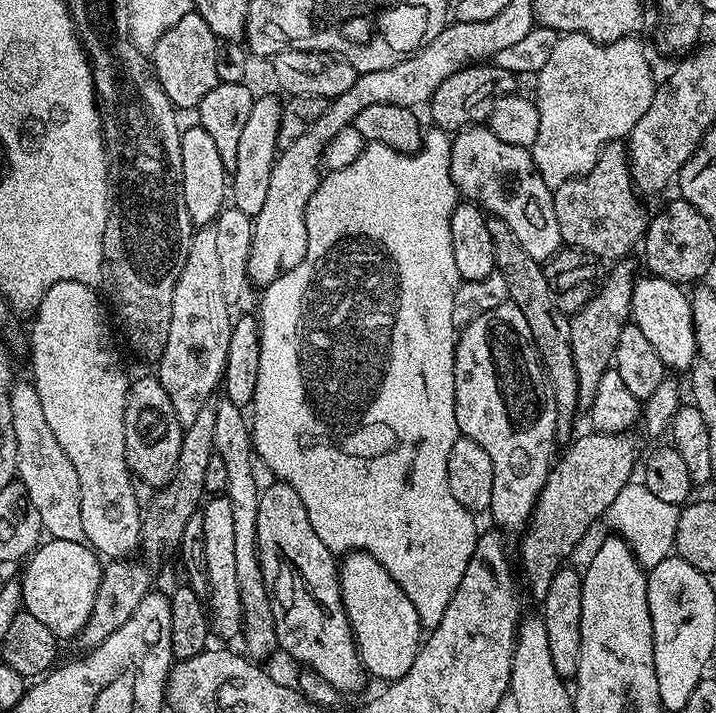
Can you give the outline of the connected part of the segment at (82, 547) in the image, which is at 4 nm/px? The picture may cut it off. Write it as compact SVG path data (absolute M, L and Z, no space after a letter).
M48 538L32 553L27 564L24 580L22 579L23 611L34 614L34 618L38 618L38 622L44 623L58 638L79 637L80 631L84 629L90 618L90 610L94 610L94 598L98 594L102 571L101 557L87 543Z

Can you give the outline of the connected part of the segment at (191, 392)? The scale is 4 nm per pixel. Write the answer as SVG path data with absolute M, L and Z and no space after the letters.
M200 226L188 243L186 262L174 286L174 302L170 314L170 334L166 350L158 361L158 379L174 406L181 426L198 418L198 410L213 398L212 391L221 387L226 366L226 350L230 350L230 334L234 323L230 306L222 298L222 273L216 249L214 227Z

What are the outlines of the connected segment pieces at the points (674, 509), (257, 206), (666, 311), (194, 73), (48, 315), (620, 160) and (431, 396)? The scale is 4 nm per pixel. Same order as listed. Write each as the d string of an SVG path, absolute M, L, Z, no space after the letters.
M629 482L618 494L618 498L614 498L606 516L607 519L612 519L613 526L617 528L613 529L631 544L641 568L650 570L658 566L658 562L673 555L680 508L670 502L662 502L662 498L650 494L643 482Z
M257 95L253 99L250 118L246 118L246 127L238 141L238 162L230 172L231 205L253 218L266 202L266 194L270 190L270 174L278 155L278 126L282 122L284 105L281 97L276 96Z
M651 274L637 279L632 291L631 323L646 334L650 346L658 350L658 358L662 358L665 369L684 368L691 369L695 362L696 342L695 328L692 321L692 301L689 293L681 285L672 284L660 276Z
M194 10L187 12L181 20L174 22L174 26L170 26L170 30L166 30L150 54L151 67L166 98L170 98L177 109L199 109L202 98L206 98L218 82L218 38L214 30L210 30L210 26L206 26L204 19Z
M60 280L50 286L50 290L46 290L40 305L34 310L36 321L32 326L30 324L30 380L36 385L36 393L42 402L42 414L46 414L46 423L50 425L50 430L54 430L58 446L66 450L66 458L70 458L74 470L78 472L82 530L87 543L101 557L128 558L135 553L132 551L141 547L142 509L141 502L136 501L136 492L132 489L134 480L129 473L128 463L124 460L124 407L130 376L124 373L120 356L116 353L116 344L112 341L112 332L104 325L109 313L102 300L100 305L96 290L95 287L77 280Z
M620 142L608 145L590 171L567 180L552 193L561 241L565 245L573 244L574 247L581 248L584 254L592 258L605 256L606 259L615 261L627 257L624 255L635 244L637 247L650 219L649 213L644 213L639 198L641 199L632 183L632 169L625 145Z
M435 126L429 127L429 129L429 132L427 129L423 133L420 151L418 152L409 154L399 152L385 144L369 143L365 147L364 153L354 162L350 162L350 166L346 166L337 172L328 172L321 179L318 190L312 195L316 200L316 284L292 284L292 282L288 282L288 280L279 276L276 281L267 285L267 288L263 291L265 292L264 297L260 300L260 312L258 311L260 321L258 390L254 390L254 398L250 405L250 427L252 430L252 446L259 463L261 460L276 475L273 477L277 481L294 486L294 490L298 492L298 498L302 498L302 506L306 506L306 514L310 516L310 526L314 526L314 534L318 534L318 538L322 538L322 542L326 542L326 546L333 554L344 552L343 554L367 554L374 557L394 577L401 590L408 595L414 604L414 608L418 610L421 625L425 629L431 630L436 627L436 623L442 618L454 590L461 582L468 560L471 559L472 552L476 549L478 531L476 532L476 524L472 521L475 520L473 513L462 507L458 498L454 498L454 494L450 494L450 486L448 485L450 450L454 446L454 442L461 437L460 427L454 414L454 362L456 361L455 345L458 335L458 324L454 317L456 315L456 293L461 287L462 281L458 274L458 266L454 266L454 246L450 242L450 218L458 203L458 189L450 174L452 142L449 133L445 129Z

